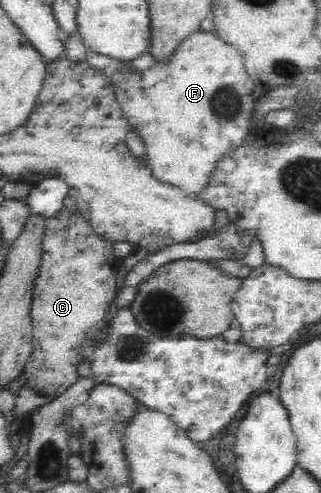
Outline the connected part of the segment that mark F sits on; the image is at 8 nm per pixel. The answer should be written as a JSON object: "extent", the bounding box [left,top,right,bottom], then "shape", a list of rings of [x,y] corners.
{"extent":[103,32,255,196],"shape":[[[214,32],[189,33],[185,40],[163,62],[146,69],[133,69],[131,63],[113,60],[103,70],[114,85],[117,101],[121,103],[130,130],[136,132],[145,147],[146,164],[153,170],[153,178],[182,190],[184,195],[197,196],[219,157],[230,148],[239,146],[251,126],[255,106],[255,81],[243,66],[242,53],[223,42]]]}

